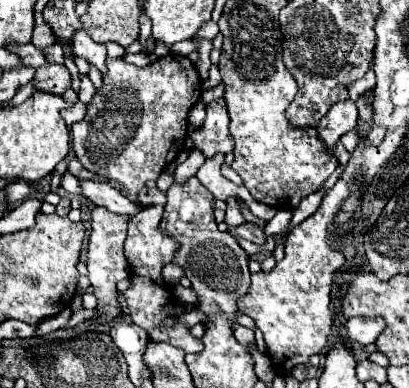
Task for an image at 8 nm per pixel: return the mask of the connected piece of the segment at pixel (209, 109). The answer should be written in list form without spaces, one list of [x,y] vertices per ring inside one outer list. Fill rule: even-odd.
[[[224,99],[212,101],[206,105],[206,121],[200,129],[190,131],[188,137],[194,143],[194,149],[198,149],[206,159],[214,157],[216,153],[232,153],[234,151],[234,139],[228,129],[230,117]]]

